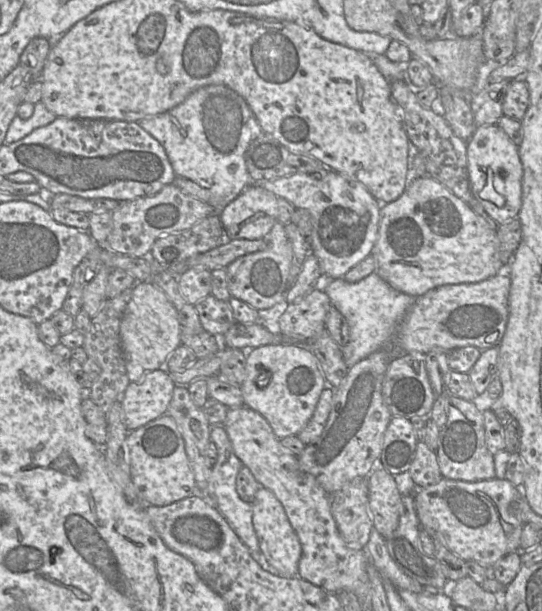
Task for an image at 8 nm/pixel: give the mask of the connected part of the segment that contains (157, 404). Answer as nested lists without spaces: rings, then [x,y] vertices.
[[[166,367],[147,372],[141,380],[130,382],[120,397],[123,422],[128,433],[166,414],[175,386]]]

